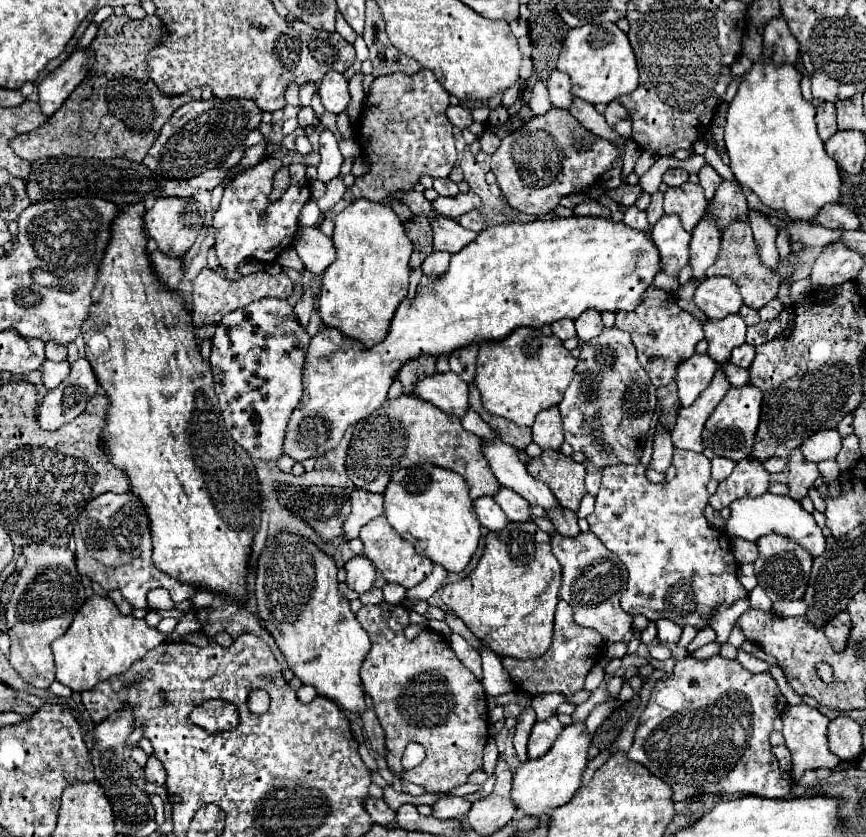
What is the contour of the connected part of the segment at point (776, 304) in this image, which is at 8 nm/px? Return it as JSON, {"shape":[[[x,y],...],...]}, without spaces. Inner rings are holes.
{"shape":[[[775,297],[765,307],[759,309],[759,315],[761,315],[761,321],[773,321],[779,317],[781,311],[783,311],[783,303],[779,301],[779,297]]]}

